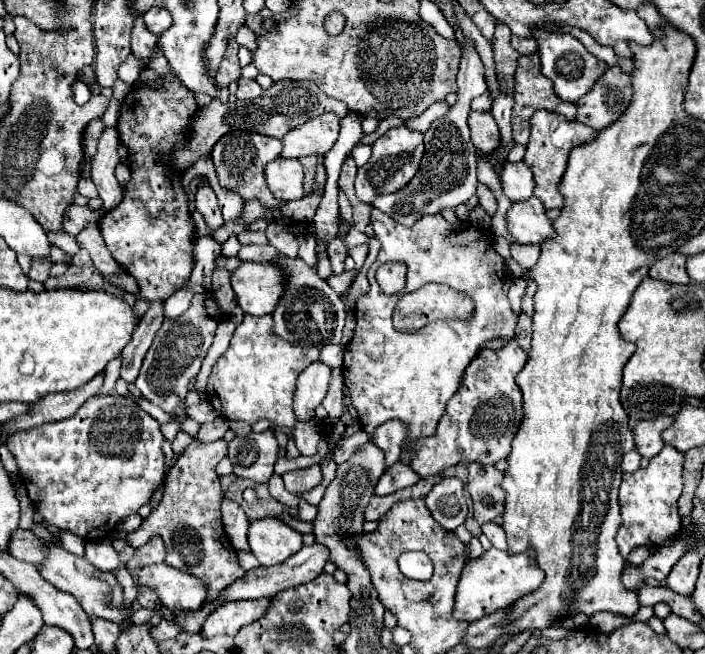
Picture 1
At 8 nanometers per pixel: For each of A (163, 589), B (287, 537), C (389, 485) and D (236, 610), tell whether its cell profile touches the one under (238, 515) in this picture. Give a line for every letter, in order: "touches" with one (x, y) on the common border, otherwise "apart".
A: apart
B: touches (247, 537)
C: apart
D: apart

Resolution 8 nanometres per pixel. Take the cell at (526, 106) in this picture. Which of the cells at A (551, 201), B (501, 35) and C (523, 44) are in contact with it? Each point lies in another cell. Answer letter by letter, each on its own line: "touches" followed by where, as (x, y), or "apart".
A: touches (548, 111)
B: touches (514, 75)
C: touches (529, 53)

